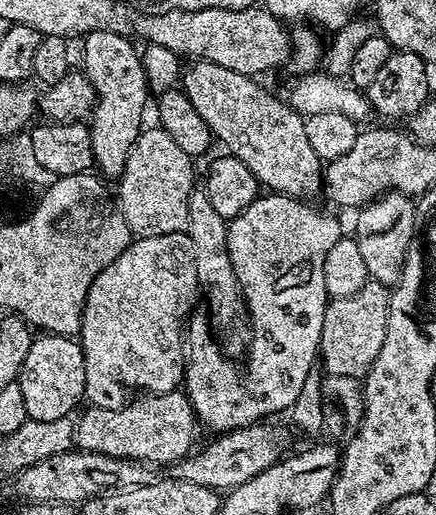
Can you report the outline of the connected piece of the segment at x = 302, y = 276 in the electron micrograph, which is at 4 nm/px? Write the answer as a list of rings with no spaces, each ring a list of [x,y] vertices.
[[[273,192],[263,193],[257,201],[248,204],[248,208],[244,208],[244,212],[237,214],[235,218],[229,219],[226,227],[226,252],[232,260],[232,268],[236,272],[236,280],[238,287],[242,289],[242,296],[246,299],[246,313],[248,315],[248,346],[250,342],[250,355],[246,358],[246,370],[238,371],[216,347],[210,346],[210,334],[212,335],[212,326],[209,321],[206,322],[202,318],[191,317],[188,322],[188,361],[186,363],[186,376],[184,379],[184,393],[190,399],[192,408],[194,409],[194,417],[199,423],[202,422],[210,430],[214,432],[225,432],[228,430],[242,430],[245,426],[252,426],[261,423],[263,420],[270,420],[273,414],[278,414],[281,410],[289,411],[294,401],[300,395],[305,380],[311,371],[315,369],[316,359],[319,357],[318,344],[320,342],[320,332],[324,322],[324,312],[326,311],[326,303],[328,295],[324,288],[324,280],[322,279],[322,261],[328,252],[328,248],[332,248],[332,244],[336,244],[338,239],[343,237],[344,230],[336,219],[328,214],[321,214],[314,206],[301,198],[293,198],[286,194]]]

